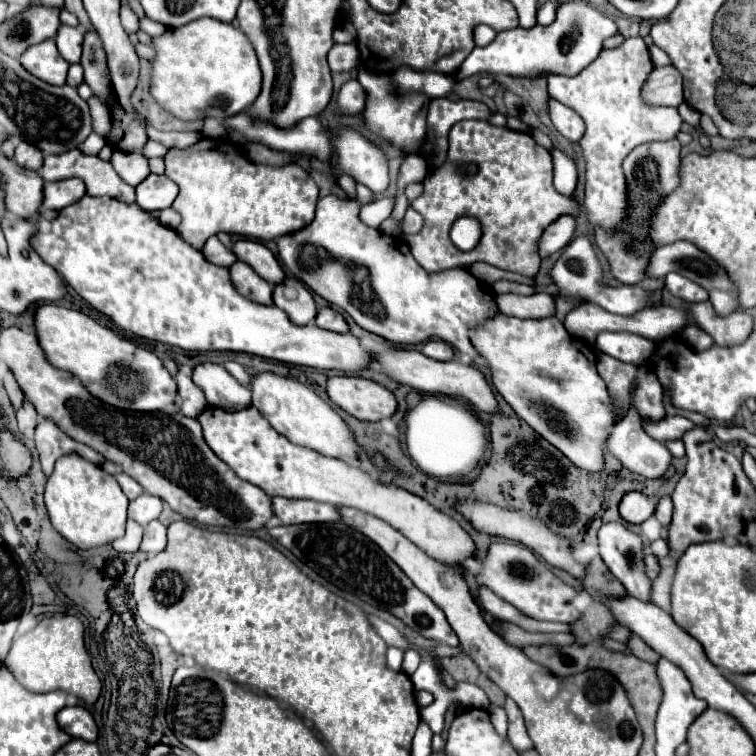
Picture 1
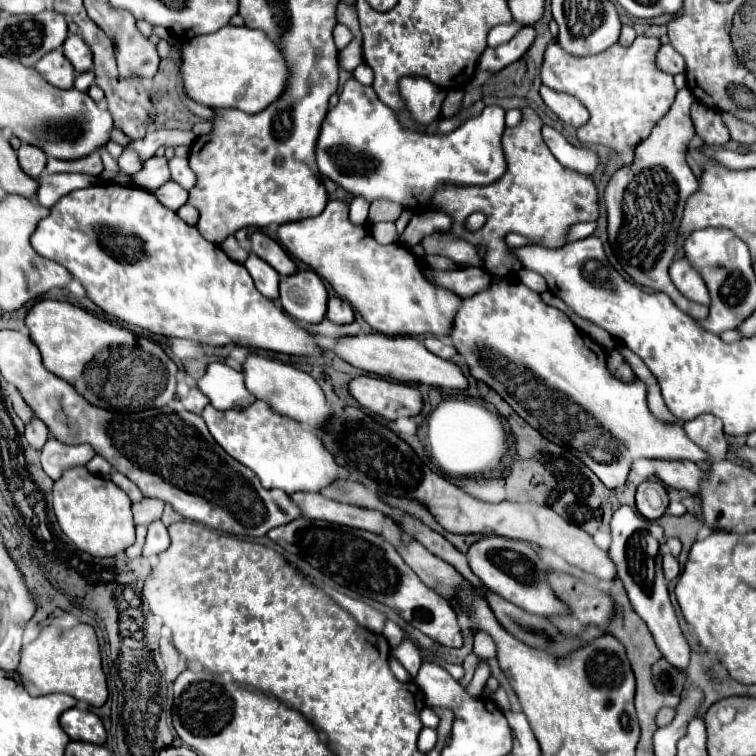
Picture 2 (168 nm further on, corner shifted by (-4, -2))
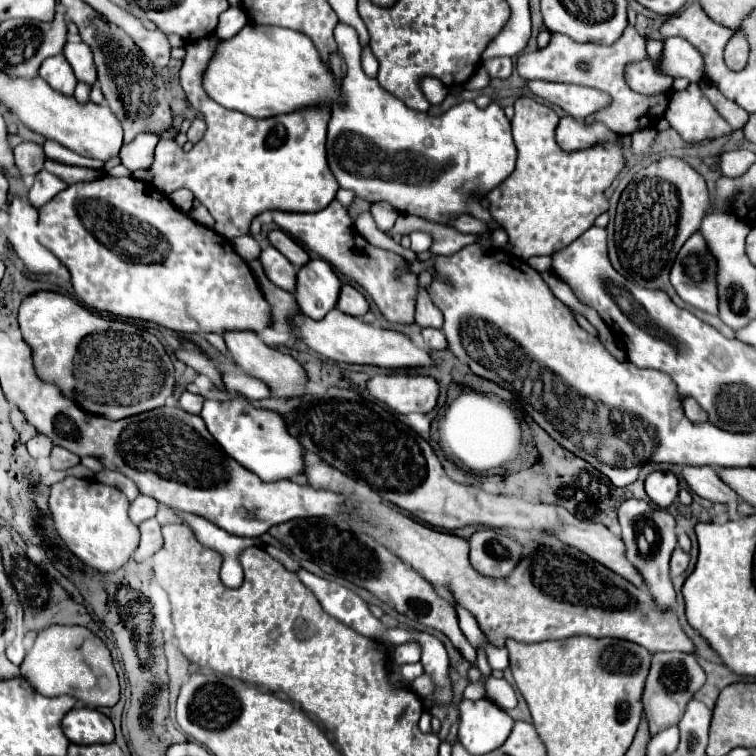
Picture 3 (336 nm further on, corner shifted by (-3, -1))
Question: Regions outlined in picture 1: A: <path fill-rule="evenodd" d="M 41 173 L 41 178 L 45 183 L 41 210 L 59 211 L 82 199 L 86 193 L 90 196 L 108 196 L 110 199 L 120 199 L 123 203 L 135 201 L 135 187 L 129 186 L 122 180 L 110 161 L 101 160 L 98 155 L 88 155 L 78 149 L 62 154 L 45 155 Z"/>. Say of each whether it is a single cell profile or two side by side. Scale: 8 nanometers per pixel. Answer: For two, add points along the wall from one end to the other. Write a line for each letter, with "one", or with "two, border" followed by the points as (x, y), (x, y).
A: two, border (44, 182), (75, 176), (82, 181), (87, 192)

